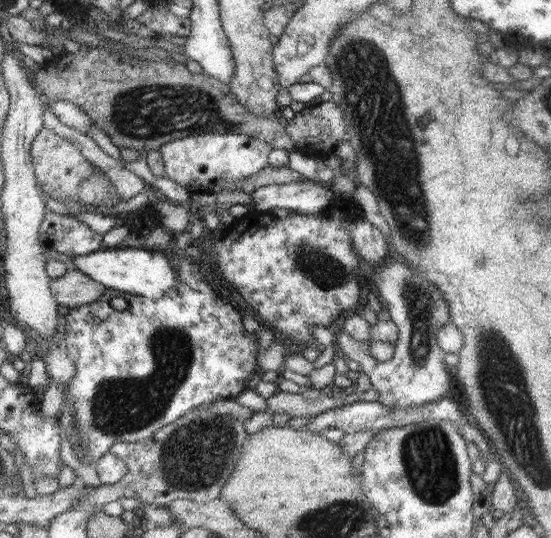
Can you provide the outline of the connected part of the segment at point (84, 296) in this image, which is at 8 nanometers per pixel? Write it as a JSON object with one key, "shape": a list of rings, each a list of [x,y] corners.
{"shape":[[[67,271],[62,277],[51,279],[54,300],[66,308],[90,305],[100,299],[105,287],[78,271]]]}

